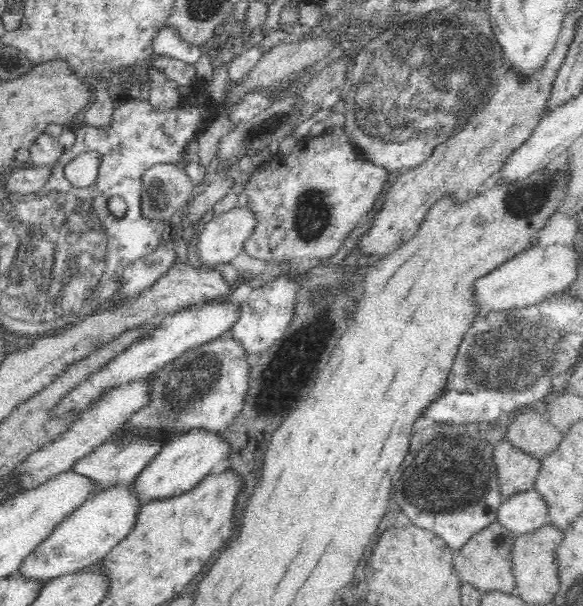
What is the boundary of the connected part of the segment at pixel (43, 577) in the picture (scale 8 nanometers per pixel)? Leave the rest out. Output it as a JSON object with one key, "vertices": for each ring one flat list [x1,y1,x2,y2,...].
{"vertices":[[117,485,91,494,25,556,16,574,23,580,47,584,55,579,97,567,109,551,130,532,140,507,141,503,134,497,131,485]]}

